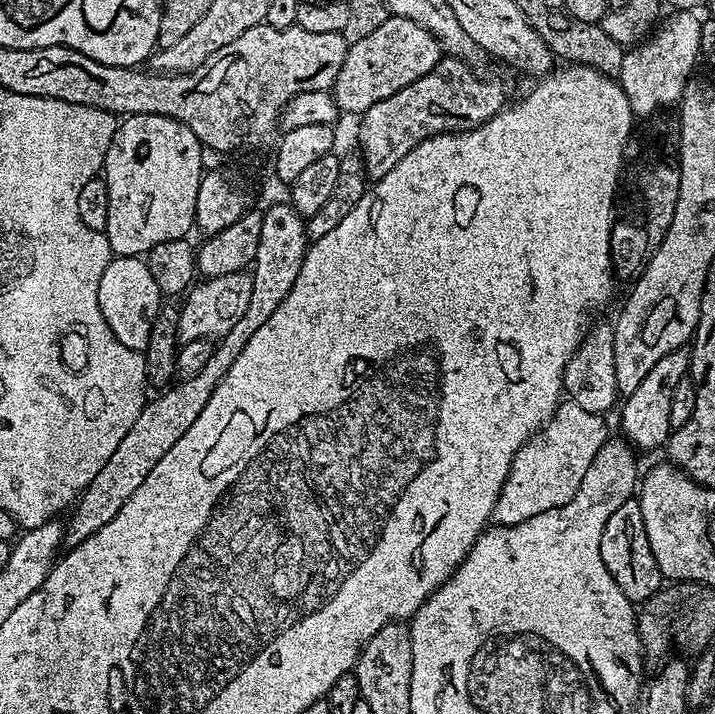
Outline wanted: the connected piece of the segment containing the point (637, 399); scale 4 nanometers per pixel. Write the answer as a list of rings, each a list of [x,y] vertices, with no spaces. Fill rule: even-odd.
[[[687,347],[674,350],[666,354],[666,358],[654,362],[654,367],[650,369],[650,374],[642,378],[638,390],[630,394],[623,401],[620,412],[620,428],[625,432],[627,443],[640,448],[656,448],[665,443],[670,435],[672,423],[670,422],[670,402],[674,398],[674,386],[682,382],[690,372],[690,352]]]

